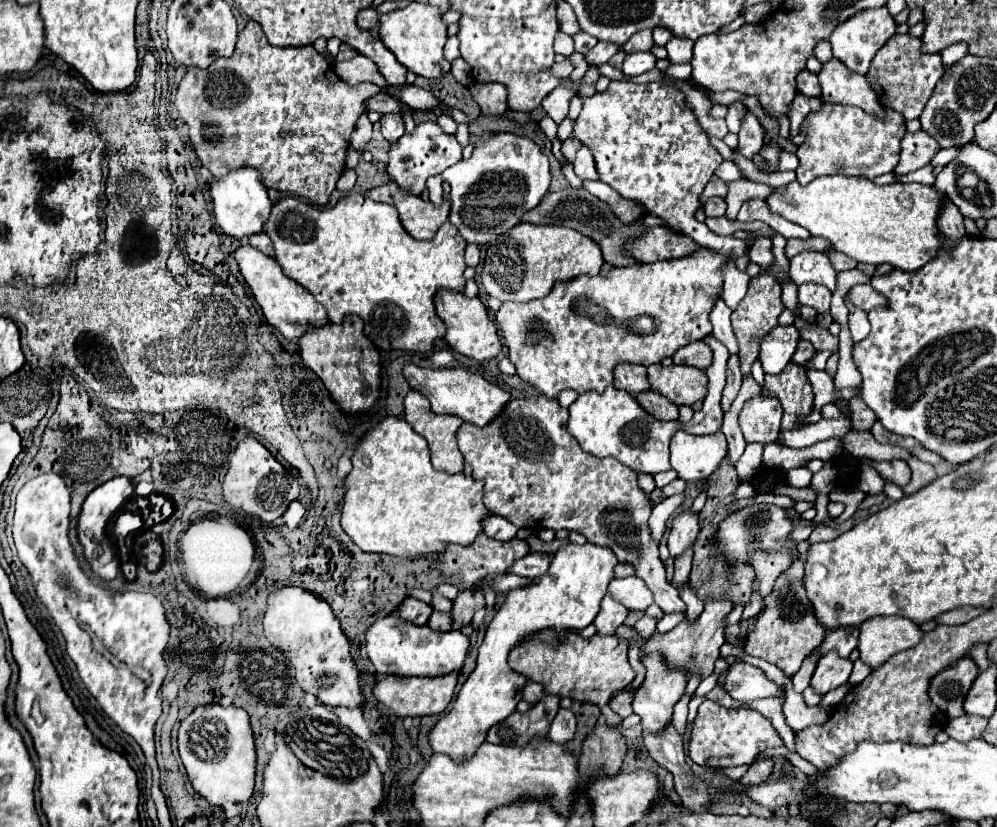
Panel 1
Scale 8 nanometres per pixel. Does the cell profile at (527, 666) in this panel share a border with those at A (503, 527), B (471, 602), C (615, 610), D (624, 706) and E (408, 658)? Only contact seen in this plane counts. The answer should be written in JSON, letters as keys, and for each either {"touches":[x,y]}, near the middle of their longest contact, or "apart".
{"A":"apart","B":"apart","C":{"touches":[605,634]},"D":{"touches":[614,695]},"E":"apart"}

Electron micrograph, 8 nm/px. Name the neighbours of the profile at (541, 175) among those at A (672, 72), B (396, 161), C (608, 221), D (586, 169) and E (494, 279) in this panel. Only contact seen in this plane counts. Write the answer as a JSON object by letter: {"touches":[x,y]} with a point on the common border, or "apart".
{"A":"apart","B":{"touches":[452,165]},"C":{"touches":[534,207]},"D":"apart","E":{"touches":[505,232]}}

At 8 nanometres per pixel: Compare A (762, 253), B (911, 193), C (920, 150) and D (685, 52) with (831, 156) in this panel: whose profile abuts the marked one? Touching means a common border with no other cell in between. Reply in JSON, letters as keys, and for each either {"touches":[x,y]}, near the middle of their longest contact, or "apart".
{"A":"apart","B":{"touches":[833,174]},"C":{"touches":[899,151]},"D":"apart"}

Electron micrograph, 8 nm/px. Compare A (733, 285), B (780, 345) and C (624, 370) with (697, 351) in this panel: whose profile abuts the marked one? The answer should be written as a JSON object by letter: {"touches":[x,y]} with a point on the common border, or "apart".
{"A":"apart","B":"apart","C":"apart"}

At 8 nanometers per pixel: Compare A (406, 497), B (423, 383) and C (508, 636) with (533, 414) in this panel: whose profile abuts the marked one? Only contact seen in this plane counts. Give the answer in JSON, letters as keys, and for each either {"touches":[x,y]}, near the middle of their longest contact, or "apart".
{"A":{"touches":[483,493]},"B":{"touches":[491,420]},"C":{"touches":[607,547]}}

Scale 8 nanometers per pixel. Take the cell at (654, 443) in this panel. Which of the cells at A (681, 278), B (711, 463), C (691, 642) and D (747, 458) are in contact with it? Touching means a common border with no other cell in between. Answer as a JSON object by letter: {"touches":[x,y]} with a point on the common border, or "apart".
{"A":{"touches":[596,391]},"B":{"touches":[669,448]},"C":"apart","D":"apart"}

